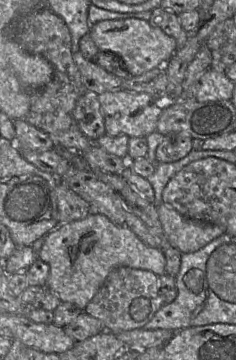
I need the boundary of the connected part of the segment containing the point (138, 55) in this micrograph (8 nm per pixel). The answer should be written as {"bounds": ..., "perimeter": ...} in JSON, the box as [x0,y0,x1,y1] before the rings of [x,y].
{"bounds":[89,18,177,77],"perimeter":[[[137,18],[99,21],[91,26],[89,35],[99,51],[118,56],[132,77],[163,67],[177,50],[174,38],[151,25],[149,21]]]}

